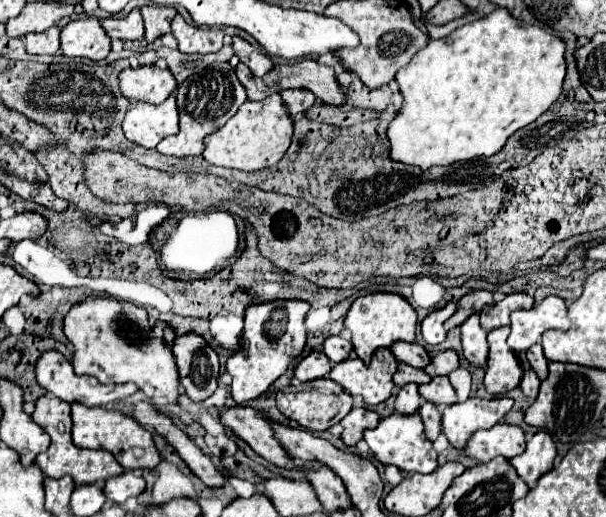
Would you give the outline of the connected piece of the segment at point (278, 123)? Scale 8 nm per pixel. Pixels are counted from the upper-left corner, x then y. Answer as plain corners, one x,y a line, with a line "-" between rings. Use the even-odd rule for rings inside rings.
271,94
259,102
245,102
239,108
239,112
233,118
229,118
225,126
221,126
219,130
215,130
205,138
205,150
201,156
213,166
235,168
245,172
275,166
291,144
293,120
287,116
289,114
279,94

